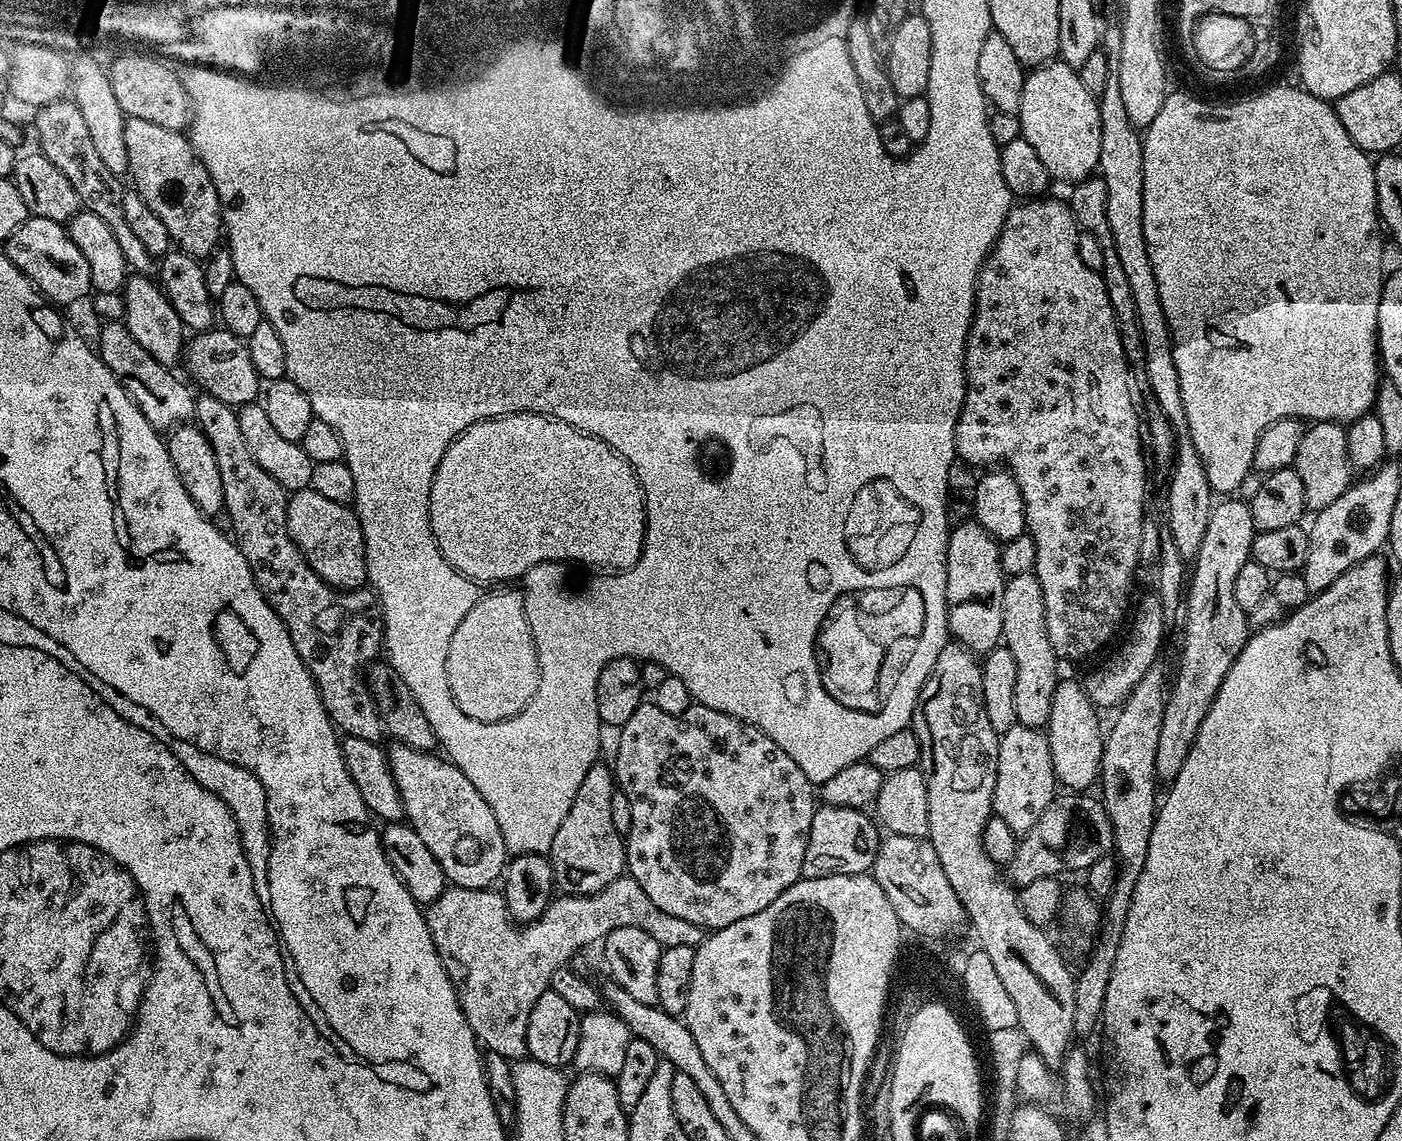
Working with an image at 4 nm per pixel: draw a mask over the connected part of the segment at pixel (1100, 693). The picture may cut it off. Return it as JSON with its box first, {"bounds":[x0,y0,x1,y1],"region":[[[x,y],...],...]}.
{"bounds":[1086,594,1166,709],"region":[[[1150,594],[1140,604],[1140,617],[1136,620],[1136,625],[1132,628],[1132,640],[1128,640],[1120,648],[1117,656],[1112,656],[1097,672],[1092,672],[1086,679],[1088,696],[1097,709],[1115,709],[1128,699],[1129,694],[1135,688],[1150,666],[1158,660],[1156,651],[1160,648],[1160,643],[1164,640],[1166,625],[1163,620],[1163,612],[1160,609],[1159,598],[1156,594]]]}

